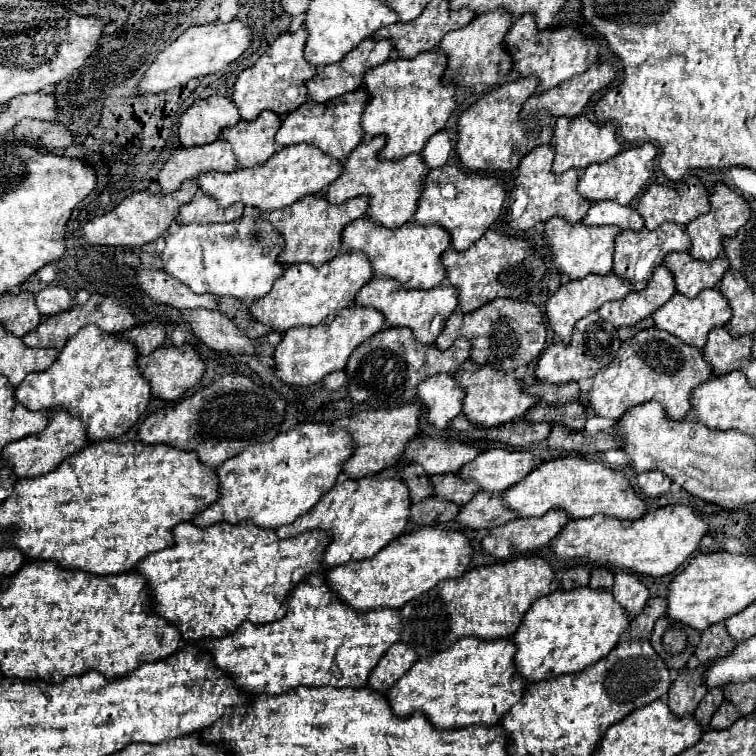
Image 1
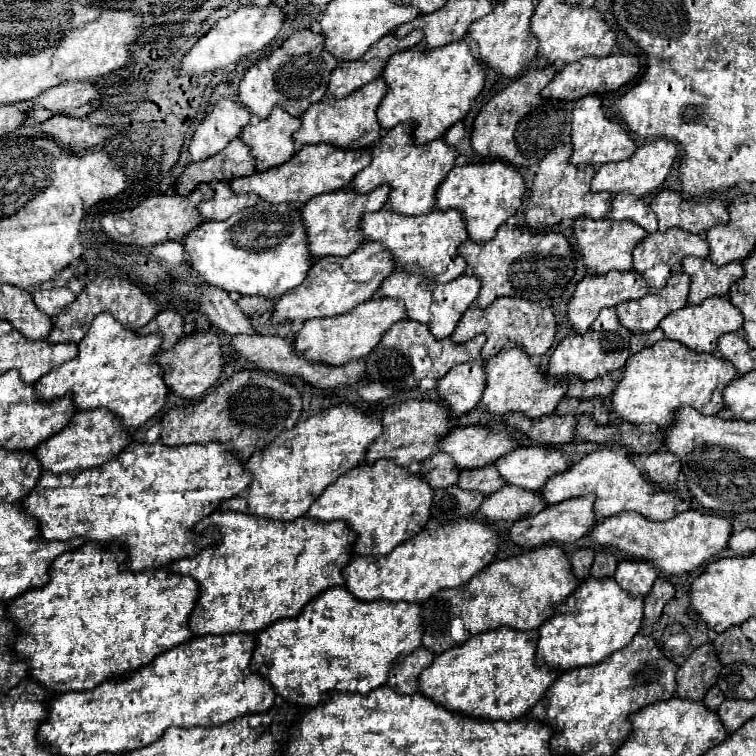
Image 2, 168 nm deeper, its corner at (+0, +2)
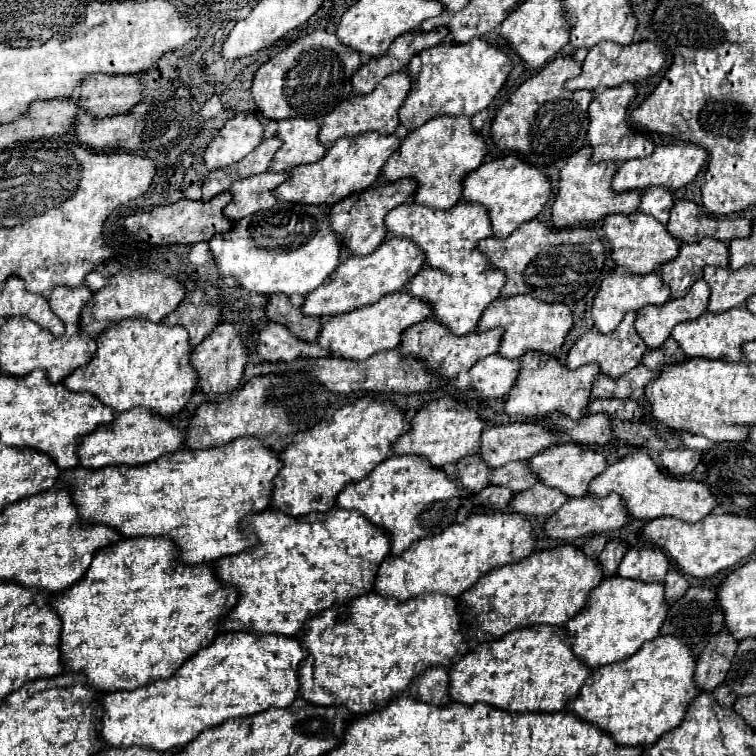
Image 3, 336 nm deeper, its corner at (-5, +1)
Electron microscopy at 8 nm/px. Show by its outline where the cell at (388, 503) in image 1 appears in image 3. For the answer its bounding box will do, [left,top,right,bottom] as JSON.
[336,455,466,555]

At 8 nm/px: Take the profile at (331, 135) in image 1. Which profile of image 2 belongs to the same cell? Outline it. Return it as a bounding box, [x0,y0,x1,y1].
[293,78,387,148]

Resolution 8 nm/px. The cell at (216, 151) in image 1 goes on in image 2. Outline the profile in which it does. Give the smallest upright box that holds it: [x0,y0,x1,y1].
[175,138,255,196]

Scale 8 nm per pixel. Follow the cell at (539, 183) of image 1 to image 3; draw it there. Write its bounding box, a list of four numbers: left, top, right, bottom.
[552,147,642,229]

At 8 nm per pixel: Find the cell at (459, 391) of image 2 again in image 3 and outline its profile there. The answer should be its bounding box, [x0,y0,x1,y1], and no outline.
[470,355,520,397]

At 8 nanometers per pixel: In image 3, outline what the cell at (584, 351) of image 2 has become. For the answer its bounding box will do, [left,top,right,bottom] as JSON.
[566,311,646,377]

